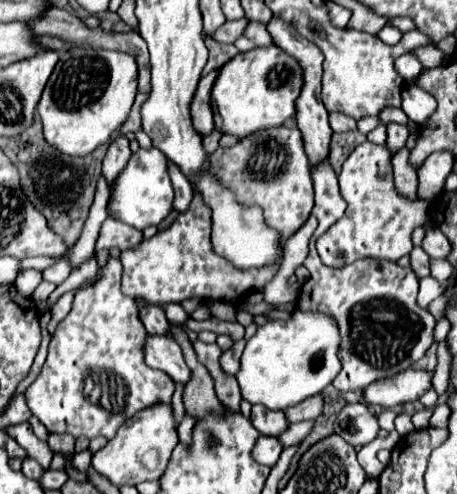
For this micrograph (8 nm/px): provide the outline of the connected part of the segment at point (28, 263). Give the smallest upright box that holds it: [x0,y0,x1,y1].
[21,258,59,272]

